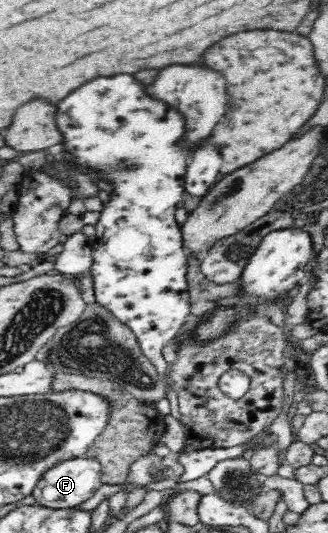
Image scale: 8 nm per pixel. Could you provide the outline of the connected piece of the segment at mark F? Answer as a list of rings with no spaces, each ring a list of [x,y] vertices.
[[[87,457],[68,459],[46,471],[37,482],[31,496],[37,504],[53,509],[80,506],[89,497],[93,497],[93,493],[103,485],[101,473],[101,464],[96,459]]]

